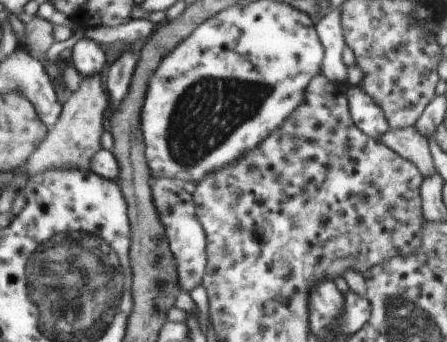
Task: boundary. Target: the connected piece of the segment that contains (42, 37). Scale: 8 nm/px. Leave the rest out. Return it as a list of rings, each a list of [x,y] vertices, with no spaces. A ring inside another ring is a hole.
[[[40,17],[27,19],[27,36],[26,40],[22,41],[22,45],[26,44],[24,48],[27,51],[44,61],[45,55],[55,42],[57,42],[57,36],[55,36],[53,22]]]

